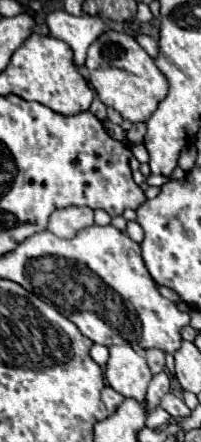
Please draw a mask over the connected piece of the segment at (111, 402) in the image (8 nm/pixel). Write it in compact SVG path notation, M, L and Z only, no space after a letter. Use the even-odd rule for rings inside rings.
M105 385L105 389L101 391L101 399L103 399L103 403L105 403L105 407L107 407L107 411L109 413L113 413L115 409L117 409L117 405L125 399L121 393L117 393L115 389L111 389L109 385Z

